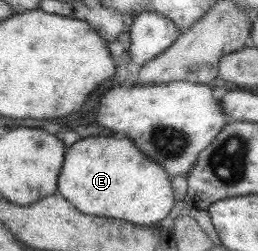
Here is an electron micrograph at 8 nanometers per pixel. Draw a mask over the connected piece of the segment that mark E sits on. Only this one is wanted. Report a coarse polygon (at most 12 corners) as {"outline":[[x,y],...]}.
{"outline":[[127,136],[77,140],[56,192],[83,214],[158,225],[170,176]]}

